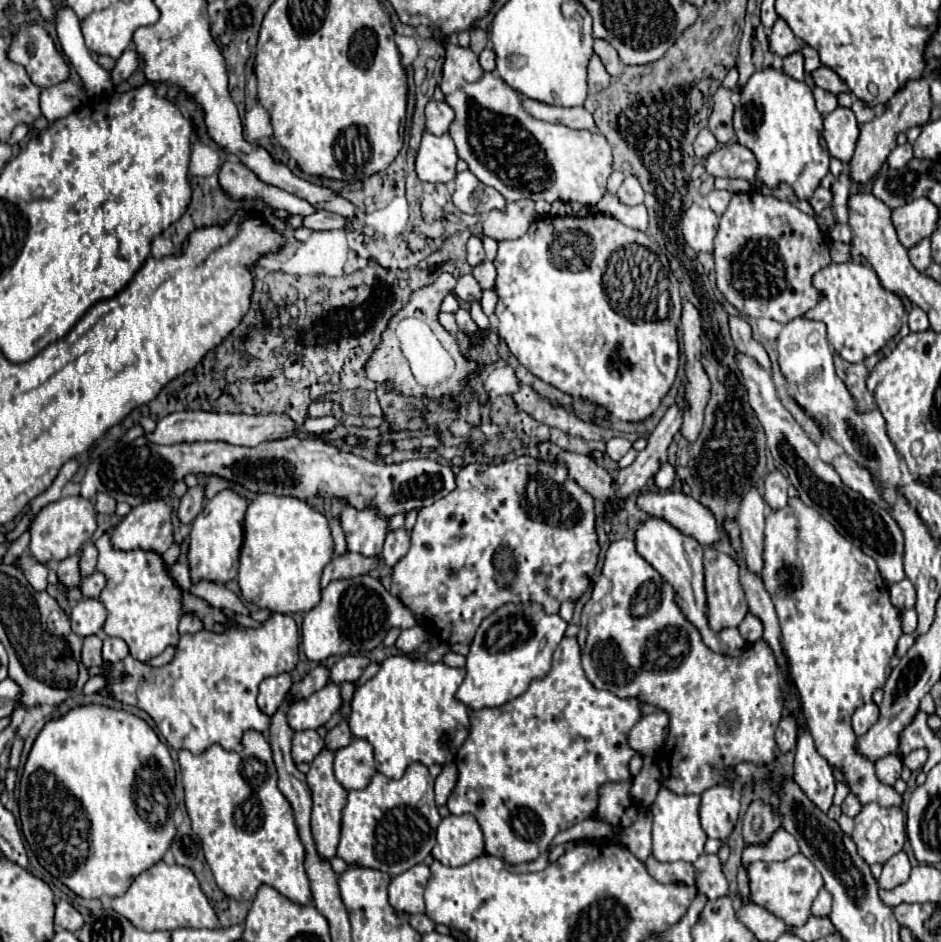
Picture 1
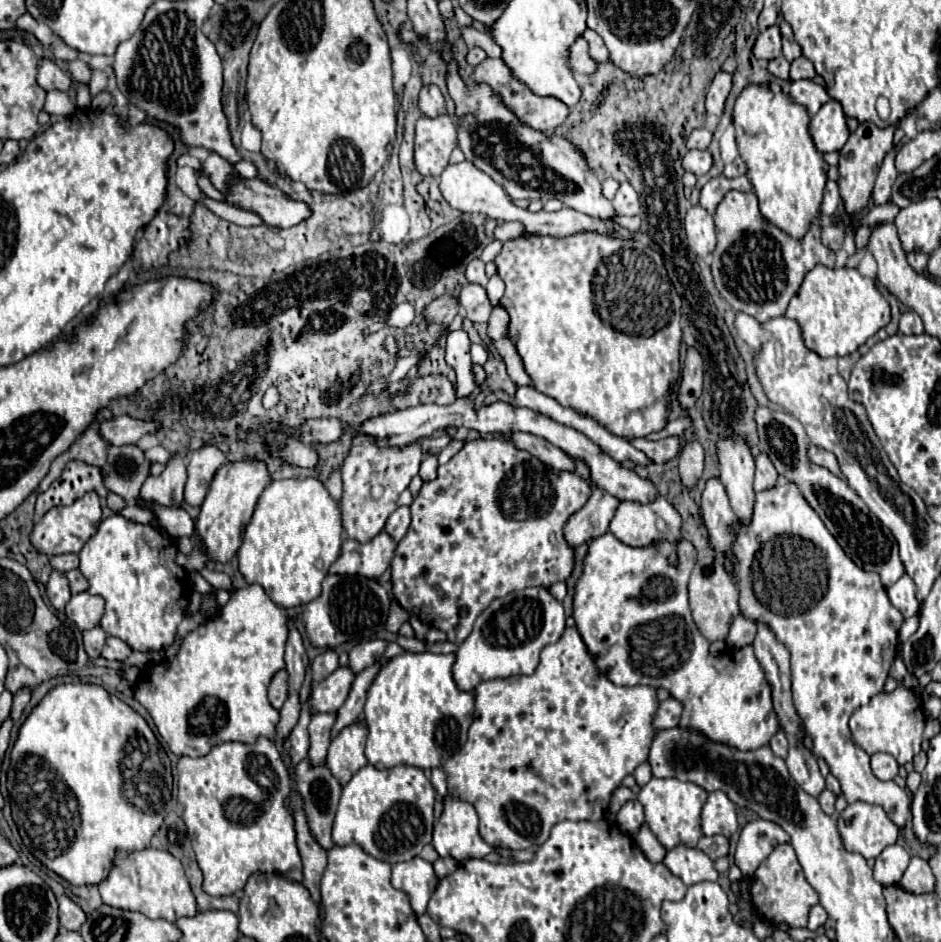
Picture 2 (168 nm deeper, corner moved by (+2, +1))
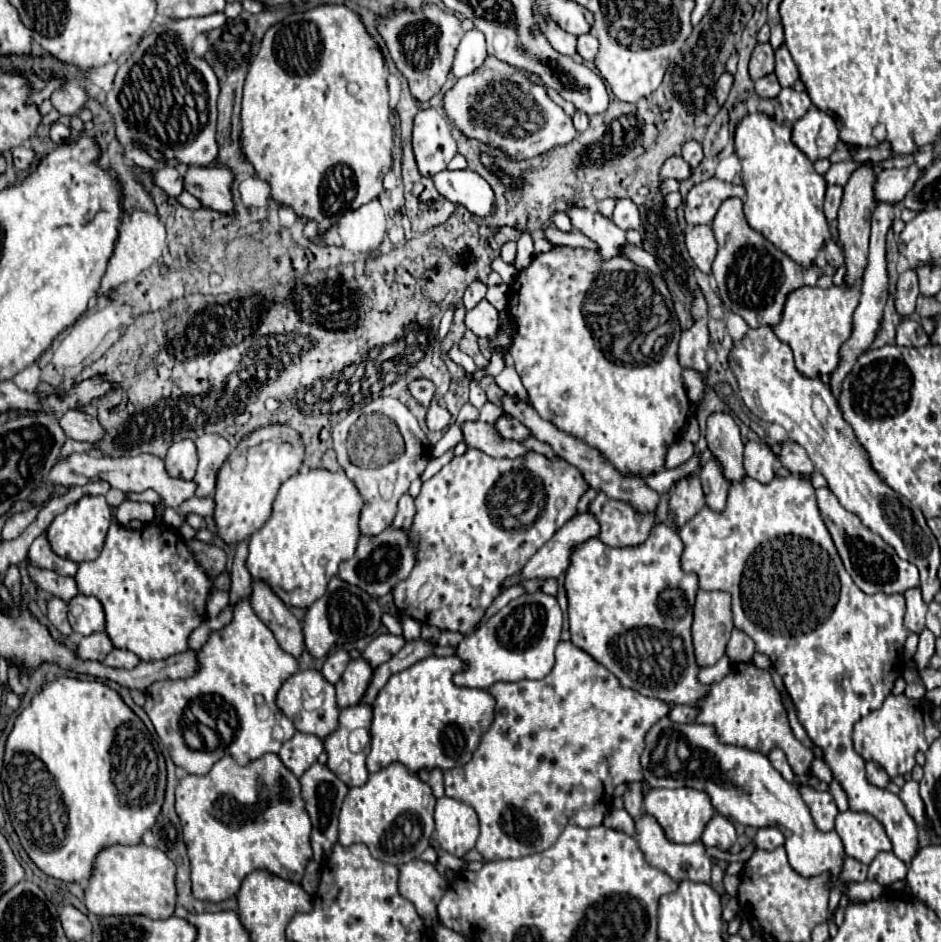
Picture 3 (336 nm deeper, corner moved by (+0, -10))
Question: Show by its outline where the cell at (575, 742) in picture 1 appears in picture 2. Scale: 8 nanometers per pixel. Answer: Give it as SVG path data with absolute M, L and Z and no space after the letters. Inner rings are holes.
M565 628L565 632L561 634L561 638L555 644L549 644L543 648L541 662L539 662L535 674L495 678L495 680L481 682L475 688L475 714L473 714L473 724L469 728L469 740L459 750L459 754L451 756L443 764L443 770L447 774L449 794L459 792L459 796L463 800L469 800L475 806L475 810L479 814L479 834L489 846L501 846L501 848L511 848L511 850L525 850L525 848L541 846L549 838L549 830L553 828L553 824L557 824L561 820L585 820L585 812L587 812L587 820L601 820L605 816L613 790L621 784L621 780L627 774L631 774L649 756L649 744L655 736L653 716L655 716L657 708L659 708L659 700L657 700L655 688L651 688L651 686L629 686L629 688L615 686L613 682L609 682L609 678L605 674L601 674L597 670L595 660L589 654L577 628Z

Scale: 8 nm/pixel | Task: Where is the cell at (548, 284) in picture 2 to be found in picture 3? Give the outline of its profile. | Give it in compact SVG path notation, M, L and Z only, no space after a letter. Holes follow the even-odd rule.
M555 247L535 255L531 265L519 271L513 287L509 287L507 299L509 315L515 325L511 357L535 411L561 431L601 449L621 473L647 475L663 469L667 447L681 437L689 415L683 367L677 357L681 327L667 283L623 257L605 261L591 249ZM645 339L655 339L665 345L657 361L637 365L645 359L641 353Z

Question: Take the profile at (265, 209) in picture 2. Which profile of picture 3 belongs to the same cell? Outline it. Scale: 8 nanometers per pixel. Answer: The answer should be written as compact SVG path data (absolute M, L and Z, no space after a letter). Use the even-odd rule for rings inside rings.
M189 167L185 171L185 191L195 195L203 207L223 211L223 215L231 215L231 211L235 211L231 193L233 181L235 175L231 169Z

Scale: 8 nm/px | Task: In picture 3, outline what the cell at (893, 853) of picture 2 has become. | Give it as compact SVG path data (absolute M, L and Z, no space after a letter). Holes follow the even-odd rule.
M879 853L875 861L869 865L867 879L877 881L881 887L891 887L897 881L907 877L907 863L901 861L895 853Z

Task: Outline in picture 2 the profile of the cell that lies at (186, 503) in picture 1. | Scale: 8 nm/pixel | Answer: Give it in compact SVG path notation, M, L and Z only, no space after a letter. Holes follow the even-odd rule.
M203 444L199 450L195 450L189 458L189 478L185 484L185 502L191 506L201 506L207 488L217 472L217 468L225 462L225 454L213 446L213 444Z

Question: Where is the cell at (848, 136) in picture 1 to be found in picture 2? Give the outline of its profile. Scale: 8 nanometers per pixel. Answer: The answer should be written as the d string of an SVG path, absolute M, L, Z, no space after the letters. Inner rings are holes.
M829 100L821 110L811 116L809 134L819 152L837 152L849 138L849 128L845 124L845 114L837 100Z

